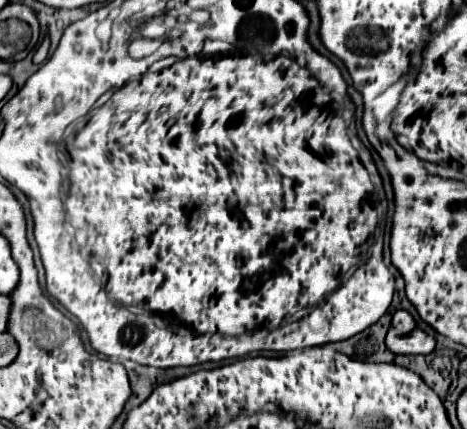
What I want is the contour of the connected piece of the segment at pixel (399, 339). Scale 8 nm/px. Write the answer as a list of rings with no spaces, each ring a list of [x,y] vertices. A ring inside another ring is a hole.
[[[389,329],[387,347],[395,355],[429,355],[435,349],[435,339],[421,329],[413,329],[409,335],[399,335],[397,329]]]

